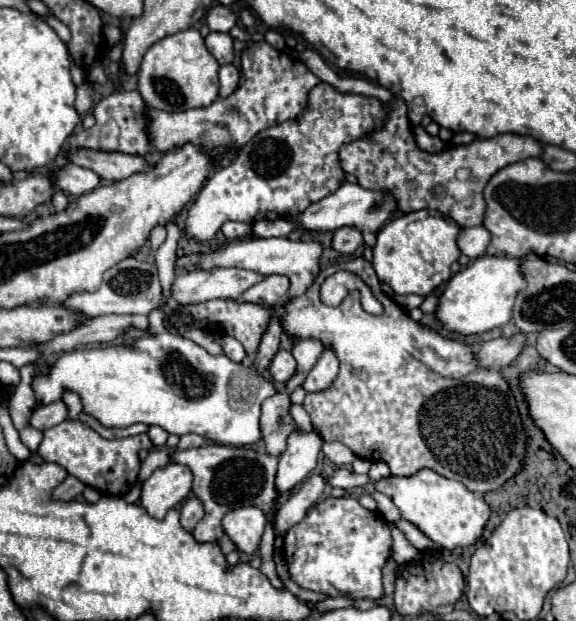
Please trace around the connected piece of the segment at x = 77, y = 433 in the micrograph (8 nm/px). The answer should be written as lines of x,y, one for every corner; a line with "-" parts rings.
65,419
61,425
55,425
43,431
39,455
43,457
43,461
59,463
73,477
97,489
99,493
111,495
111,497
123,497
137,481
137,473
141,465
137,453
149,447
153,447
153,443
149,443
149,437
145,433
135,437
125,437
125,439
103,439
87,423

